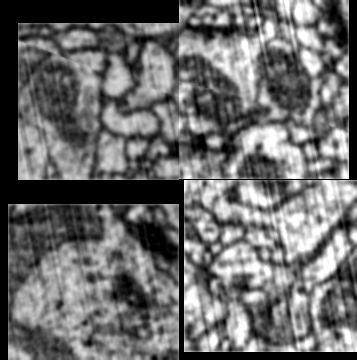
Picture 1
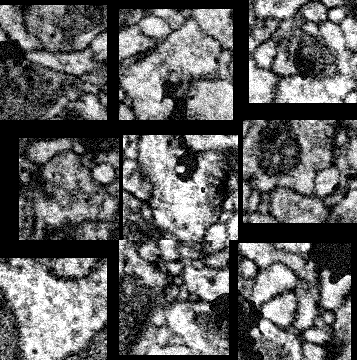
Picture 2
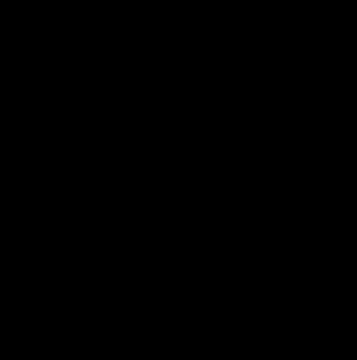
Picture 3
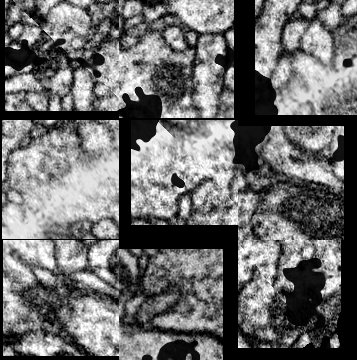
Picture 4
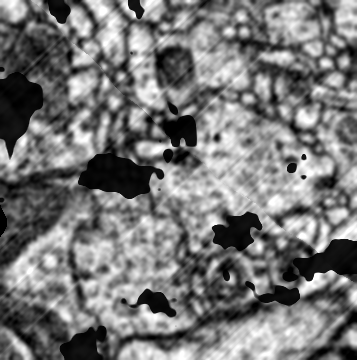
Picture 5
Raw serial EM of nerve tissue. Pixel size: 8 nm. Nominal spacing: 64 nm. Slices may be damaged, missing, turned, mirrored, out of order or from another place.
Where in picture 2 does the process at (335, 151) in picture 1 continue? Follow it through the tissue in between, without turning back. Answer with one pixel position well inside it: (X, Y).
(262, 29)

